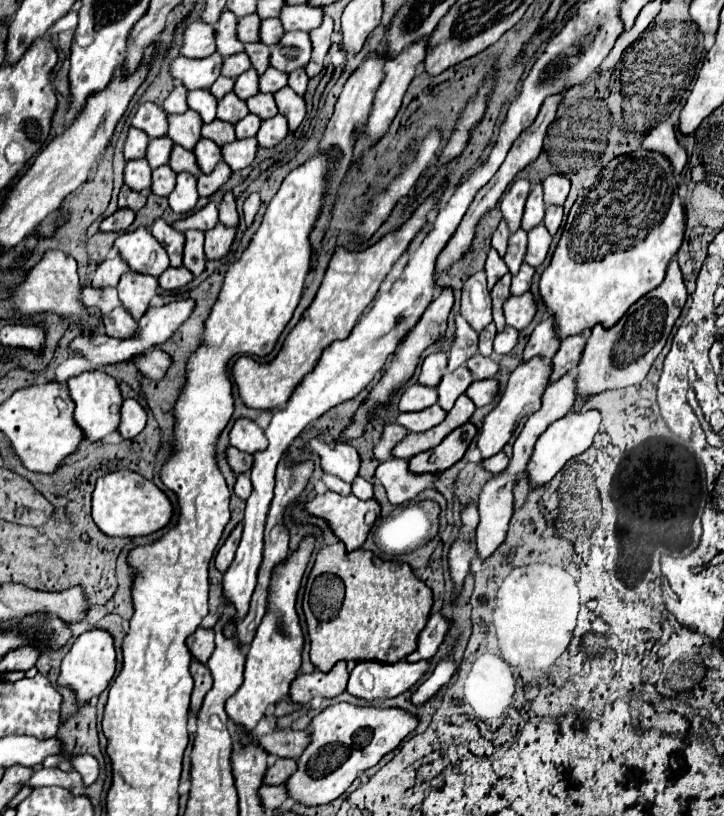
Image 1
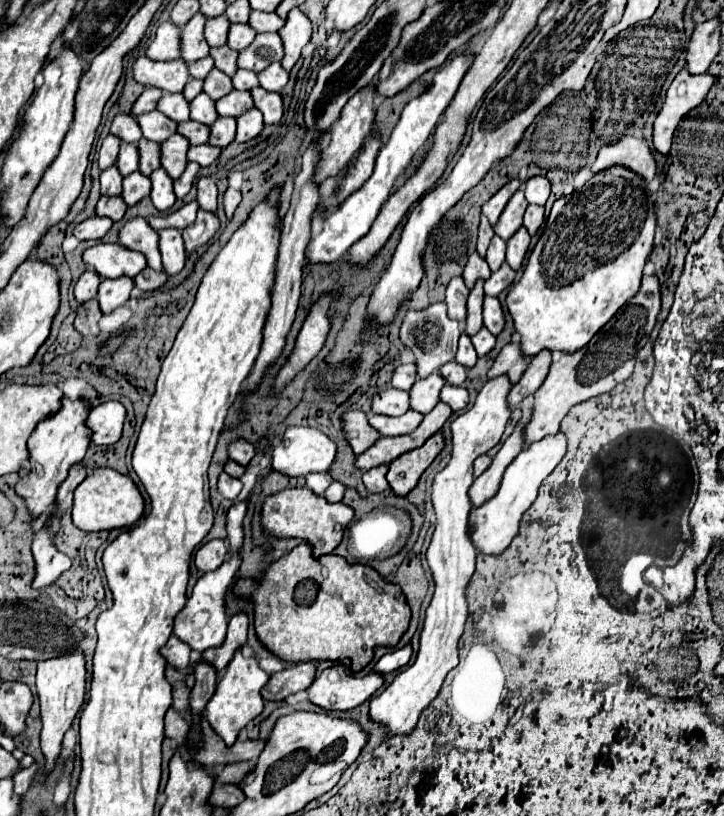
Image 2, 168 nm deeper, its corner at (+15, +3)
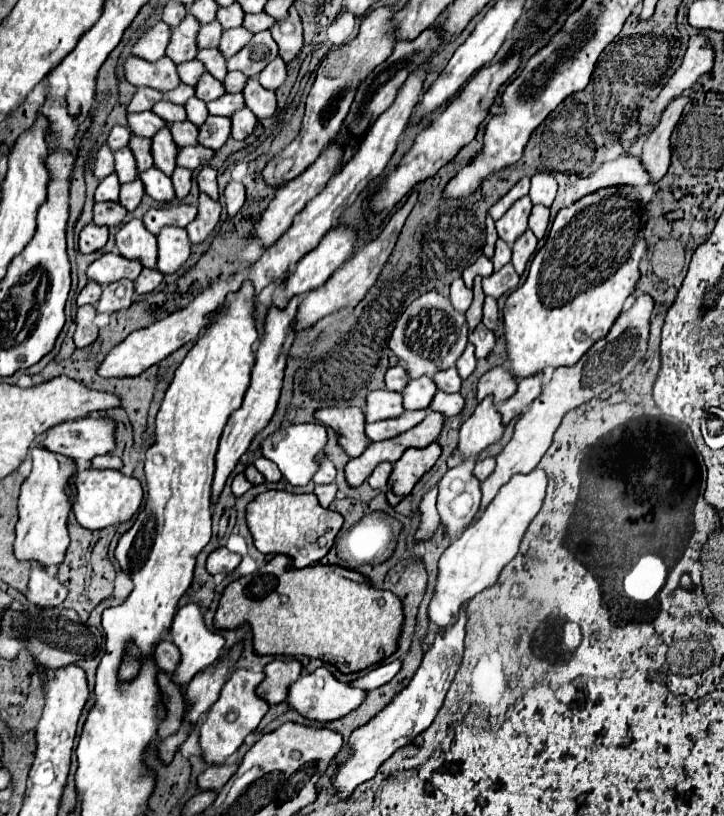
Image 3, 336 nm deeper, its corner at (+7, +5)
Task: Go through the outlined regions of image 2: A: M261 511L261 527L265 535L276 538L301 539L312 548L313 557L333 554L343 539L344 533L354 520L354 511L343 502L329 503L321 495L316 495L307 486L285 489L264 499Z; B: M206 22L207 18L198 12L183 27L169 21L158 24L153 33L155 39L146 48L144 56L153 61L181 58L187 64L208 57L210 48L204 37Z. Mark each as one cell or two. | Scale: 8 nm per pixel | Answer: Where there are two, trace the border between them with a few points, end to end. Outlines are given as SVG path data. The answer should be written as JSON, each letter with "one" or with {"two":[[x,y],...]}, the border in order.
{"A":"one","B":{"two":[[180,27],[179,42],[179,57]]}}

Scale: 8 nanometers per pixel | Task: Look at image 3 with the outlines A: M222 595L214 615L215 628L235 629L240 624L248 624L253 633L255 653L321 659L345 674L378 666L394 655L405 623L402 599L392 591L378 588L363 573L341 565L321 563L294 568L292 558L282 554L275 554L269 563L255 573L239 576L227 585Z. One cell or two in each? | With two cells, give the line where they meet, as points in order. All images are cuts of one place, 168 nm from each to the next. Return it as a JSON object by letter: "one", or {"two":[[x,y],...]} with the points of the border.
{"A":"one"}

